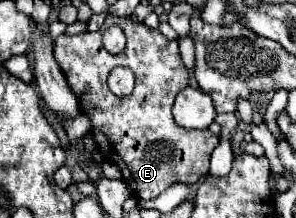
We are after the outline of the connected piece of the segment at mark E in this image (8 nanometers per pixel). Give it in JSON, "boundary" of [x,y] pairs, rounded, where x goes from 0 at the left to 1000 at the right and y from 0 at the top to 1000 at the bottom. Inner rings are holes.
{"boundary":[[[399,73],[399,119],[419,138],[432,193],[426,220],[405,248],[365,248],[345,211],[345,147],[284,147],[264,165],[209,156],[189,174],[182,202],[182,266],[223,349],[223,376],[243,413],[243,431],[270,468],[270,505],[304,541],[304,624],[318,633],[331,688],[412,789],[412,826],[432,844],[439,881],[466,917],[514,917],[541,881],[554,881],[588,835],[628,835],[655,844],[676,826],[676,807],[703,798],[709,706],[736,670],[736,624],[709,596],[622,596],[608,587],[581,541],[581,477],[588,440],[601,440],[608,413],[635,394],[635,321],[615,294],[601,193],[568,183],[541,156],[541,138],[500,128],[486,101],[453,101],[439,73]],[[392,303],[426,303],[459,349],[459,394],[439,440],[392,440],[365,413],[358,358]]]}

